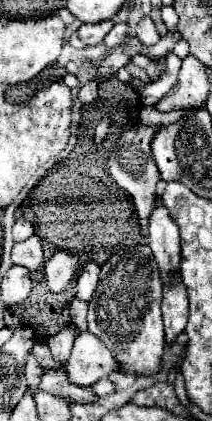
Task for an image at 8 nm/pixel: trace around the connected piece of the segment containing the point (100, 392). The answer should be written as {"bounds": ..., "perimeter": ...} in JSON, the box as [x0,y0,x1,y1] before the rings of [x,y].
{"bounds":[92,377,116,397],"perimeter":[[[107,377],[101,378],[92,387],[95,394],[99,397],[109,395],[116,391],[115,383],[111,382]]]}

